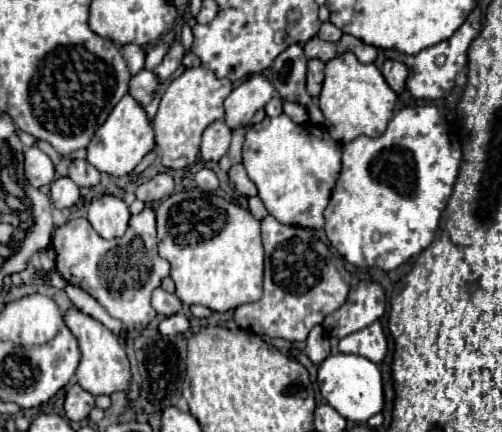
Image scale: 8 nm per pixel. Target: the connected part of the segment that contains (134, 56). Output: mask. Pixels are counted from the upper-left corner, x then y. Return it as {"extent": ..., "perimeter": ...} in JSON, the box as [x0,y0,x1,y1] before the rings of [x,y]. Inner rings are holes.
{"extent":[120,44,144,74],"perimeter":[[[124,44],[120,50],[128,62],[130,74],[138,74],[144,68],[144,50],[136,44]]]}

